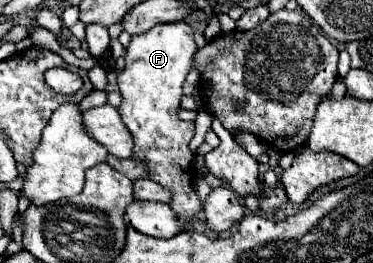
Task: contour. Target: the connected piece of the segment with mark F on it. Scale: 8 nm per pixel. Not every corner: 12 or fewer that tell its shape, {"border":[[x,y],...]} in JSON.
{"border":[[189,23],[131,39],[117,79],[133,159],[173,189],[185,229],[191,181],[181,87],[197,45]]}

